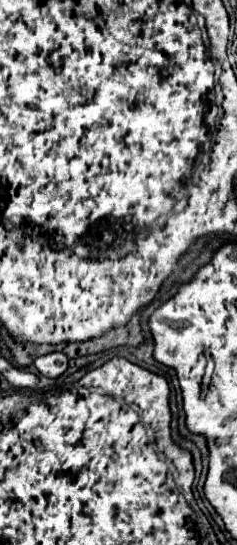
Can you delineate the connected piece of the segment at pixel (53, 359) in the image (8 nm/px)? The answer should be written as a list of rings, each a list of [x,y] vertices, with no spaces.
[[[48,353],[48,355],[42,355],[34,361],[34,367],[44,375],[44,377],[60,377],[66,367],[68,367],[68,357],[64,353]]]

